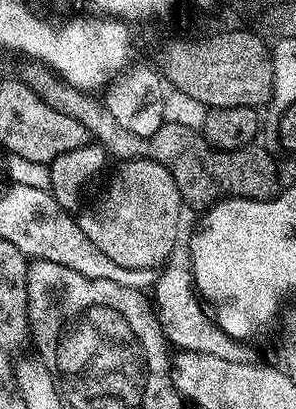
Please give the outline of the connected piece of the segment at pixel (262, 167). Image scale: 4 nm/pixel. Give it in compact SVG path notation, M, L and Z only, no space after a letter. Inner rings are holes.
M27 59L22 63L24 65L17 73L18 80L24 81L38 97L45 99L45 103L49 103L53 111L61 111L61 115L77 119L77 123L85 127L88 138L102 145L112 158L119 157L120 162L153 160L167 168L177 183L184 206L192 205L195 209L206 211L218 201L226 201L228 197L269 201L280 192L276 158L262 144L252 143L244 149L214 149L200 130L167 121L153 135L133 135L113 119L109 107L98 96L92 95L88 90L73 87L65 78L48 69L42 61Z

